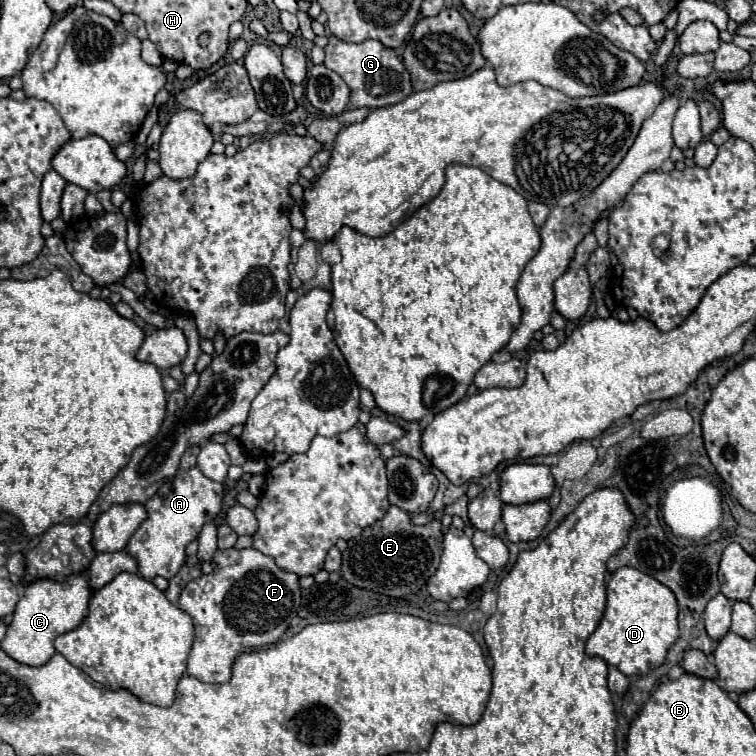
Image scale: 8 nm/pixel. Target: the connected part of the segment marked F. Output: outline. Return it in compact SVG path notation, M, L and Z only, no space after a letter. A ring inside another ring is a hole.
M245 548L245 550L217 550L217 554L213 556L213 564L215 564L215 572L201 576L199 580L189 582L179 598L179 608L183 612L187 612L193 618L195 624L195 640L193 640L193 648L189 654L189 662L187 662L187 676L193 676L201 682L229 682L231 676L231 668L233 668L233 660L237 660L237 656L249 648L257 648L257 646L267 646L267 644L275 644L281 634L287 630L289 622L293 616L297 616L299 612L299 604L301 604L301 590L299 590L299 578L295 574L283 572L281 568L275 566L273 558L253 550L253 548ZM211 584L209 592L203 592L203 588Z

